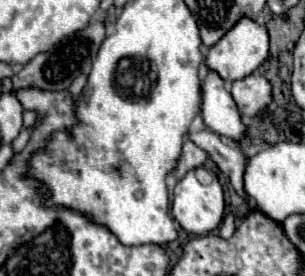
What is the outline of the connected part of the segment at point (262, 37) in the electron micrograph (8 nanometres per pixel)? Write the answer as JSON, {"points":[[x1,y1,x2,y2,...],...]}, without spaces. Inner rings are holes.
{"points":[[240,18,240,22,236,22,236,26,232,26,232,30,228,30,228,34,224,34,224,38,220,38,220,42,216,42,216,46,210,48,206,64,210,70,218,72,220,78,234,82,250,76,266,58,268,58,266,26,258,24,252,18]]}

